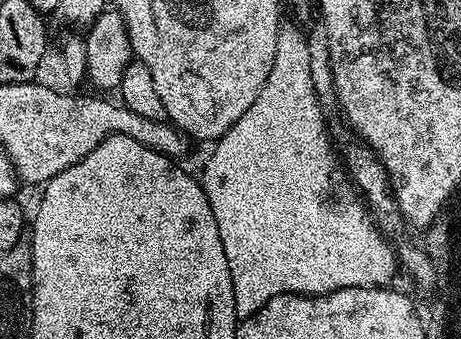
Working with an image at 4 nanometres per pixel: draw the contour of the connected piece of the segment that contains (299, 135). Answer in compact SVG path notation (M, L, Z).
M292 19L285 20L278 31L278 47L274 51L274 63L270 67L270 75L258 91L258 99L250 103L246 115L234 123L222 136L216 138L211 146L212 154L204 165L204 174L199 174L198 180L206 199L210 203L210 211L214 211L214 223L218 223L218 235L222 239L222 251L226 251L226 263L230 263L230 279L234 283L234 303L236 304L237 318L243 319L254 315L270 299L287 293L302 293L305 295L319 295L321 293L333 293L339 289L350 287L366 287L375 289L377 287L388 287L393 284L398 273L398 258L396 250L386 240L383 233L376 228L367 208L358 200L357 194L346 184L341 170L338 168L338 157L332 154L332 145L328 142L328 129L324 126L325 110L321 109L320 101L316 98L314 82L310 79L310 59L314 56L313 50L308 50L308 41L304 33L296 29L297 22Z

